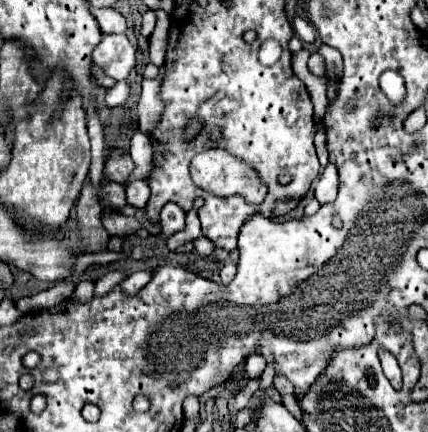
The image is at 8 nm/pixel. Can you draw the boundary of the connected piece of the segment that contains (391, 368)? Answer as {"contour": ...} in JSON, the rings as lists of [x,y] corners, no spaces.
{"contour":[[[379,348],[379,358],[381,358],[381,364],[383,364],[385,376],[387,376],[389,382],[399,390],[399,388],[401,388],[401,370],[399,370],[399,364],[397,364],[395,356],[393,356],[389,350]]]}

